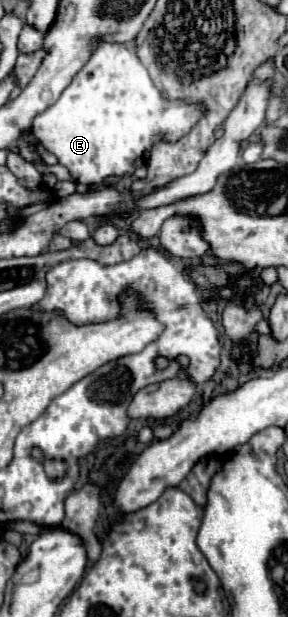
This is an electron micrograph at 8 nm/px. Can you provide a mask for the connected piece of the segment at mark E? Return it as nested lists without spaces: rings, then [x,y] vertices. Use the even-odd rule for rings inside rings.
[[[102,43],[56,105],[34,119],[32,135],[56,155],[76,183],[100,185],[110,175],[132,175],[156,137],[178,141],[196,125],[202,113],[202,107],[162,97],[138,55],[126,45]]]

